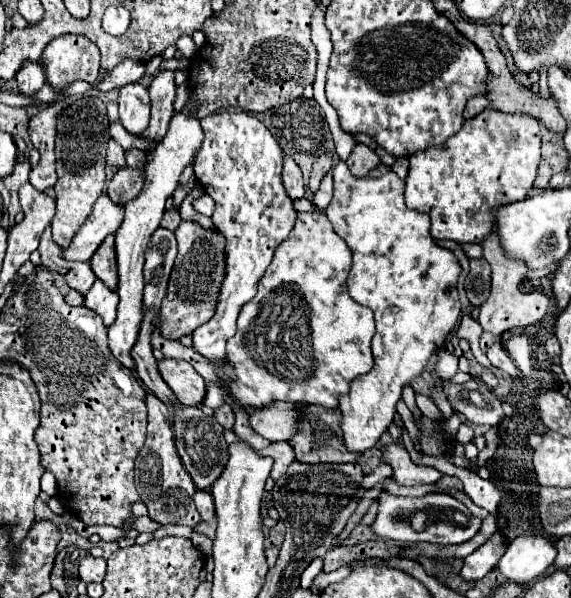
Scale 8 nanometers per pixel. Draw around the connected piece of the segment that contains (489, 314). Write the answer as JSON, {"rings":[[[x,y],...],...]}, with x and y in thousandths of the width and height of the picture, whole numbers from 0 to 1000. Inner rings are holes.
{"rings":[[[860,386],[856,396],[842,406],[842,413],[846,413],[846,433],[853,433],[860,443],[860,493],[842,510],[842,523],[835,533],[839,543],[846,547],[846,554],[884,557],[898,547],[923,547],[923,543],[947,537],[958,520],[961,497],[944,485],[928,490],[909,487],[909,473],[919,467],[919,457],[923,457],[919,436],[895,433],[884,426],[884,420],[877,416],[877,403],[870,396],[870,386]]]}

